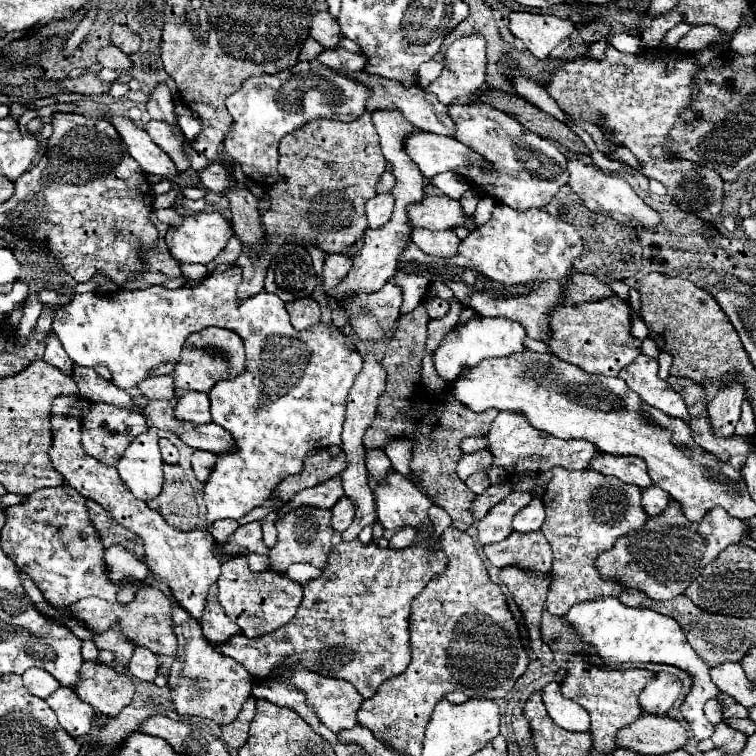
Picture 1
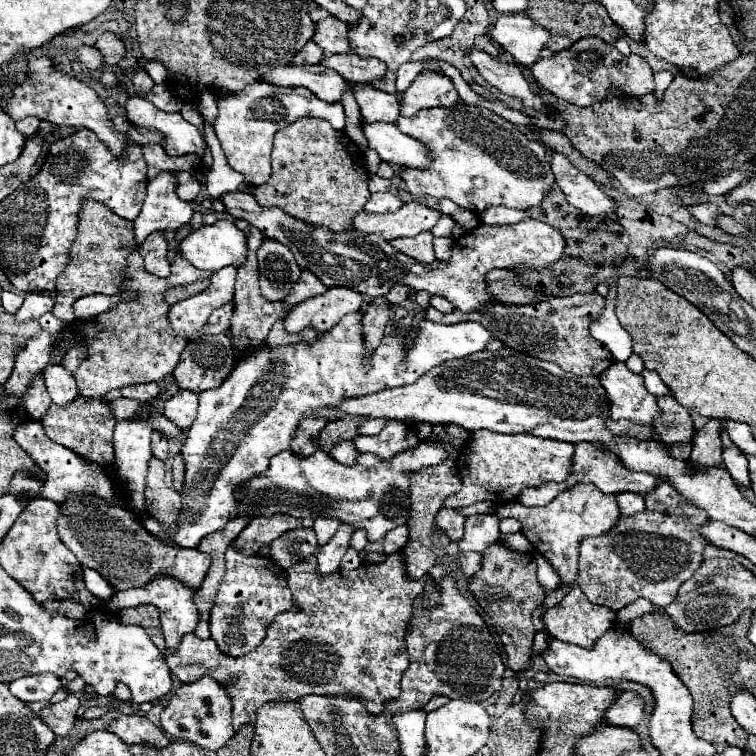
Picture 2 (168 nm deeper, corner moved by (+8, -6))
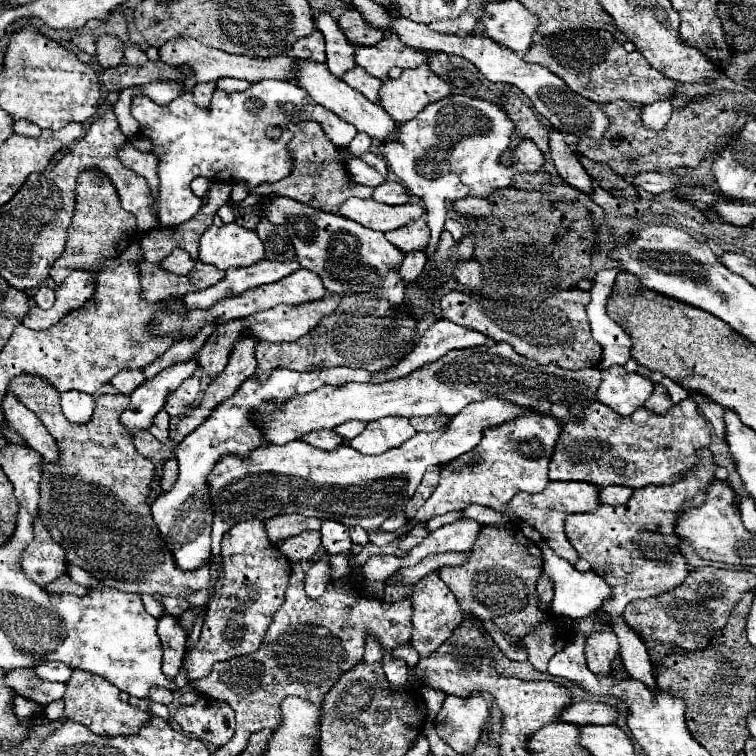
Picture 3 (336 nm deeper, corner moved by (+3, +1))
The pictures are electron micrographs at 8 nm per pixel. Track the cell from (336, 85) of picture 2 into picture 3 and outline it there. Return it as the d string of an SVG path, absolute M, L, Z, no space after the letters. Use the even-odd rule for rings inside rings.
M173 38L169 42L165 42L159 48L159 58L161 62L169 64L169 66L191 66L195 72L197 82L211 82L211 80L219 80L219 78L241 78L247 82L259 82L265 78L277 78L277 80L291 80L293 76L293 58L289 56L277 56L277 58L269 58L269 60L261 60L261 58L249 58L249 56L233 56L215 48L209 48L193 38Z

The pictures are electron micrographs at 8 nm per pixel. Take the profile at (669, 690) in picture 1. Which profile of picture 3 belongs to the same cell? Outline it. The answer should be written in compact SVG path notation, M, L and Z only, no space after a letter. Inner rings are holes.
M573 702L559 716L561 722L587 726L587 724L613 724L619 712L603 702Z

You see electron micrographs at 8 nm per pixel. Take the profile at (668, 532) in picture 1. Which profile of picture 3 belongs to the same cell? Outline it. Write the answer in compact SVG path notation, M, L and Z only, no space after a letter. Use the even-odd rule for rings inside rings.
M699 450L697 466L691 472L687 472L683 480L671 486L643 486L633 492L627 504L599 504L595 510L567 516L565 522L567 540L579 552L579 556L585 558L591 564L591 568L613 588L613 598L607 600L605 612L613 618L613 632L617 634L621 644L619 654L623 666L627 666L631 678L645 682L652 691L656 689L657 682L651 670L645 644L635 636L635 632L631 632L631 628L623 622L621 614L629 602L639 598L643 600L649 596L661 596L685 580L687 564L677 550L681 540L675 534L673 524L679 518L681 510L689 506L699 506L703 502L707 484L715 480L715 468L717 464L713 460L711 450Z

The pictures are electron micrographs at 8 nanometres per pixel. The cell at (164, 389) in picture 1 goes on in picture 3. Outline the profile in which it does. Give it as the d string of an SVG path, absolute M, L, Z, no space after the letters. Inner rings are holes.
M121 370L119 374L115 374L115 378L111 378L111 386L115 386L119 394L131 394L131 390L141 386L143 382L145 378L141 370Z

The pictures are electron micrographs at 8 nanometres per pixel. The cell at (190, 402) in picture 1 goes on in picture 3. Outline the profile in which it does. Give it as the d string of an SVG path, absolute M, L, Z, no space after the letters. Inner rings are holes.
M191 376L175 392L171 392L167 396L167 402L165 402L167 414L171 418L185 414L195 404L197 396L199 396L199 378L197 376Z

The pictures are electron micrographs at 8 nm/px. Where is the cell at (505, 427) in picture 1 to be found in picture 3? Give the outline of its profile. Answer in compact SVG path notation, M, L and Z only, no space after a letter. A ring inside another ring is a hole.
M525 414L513 422L485 430L481 442L471 452L441 466L439 484L417 511L413 522L427 522L435 516L463 510L469 504L487 506L499 514L515 518L515 514L507 510L507 502L517 492L541 492L549 484L549 460L559 432L561 422L541 414Z

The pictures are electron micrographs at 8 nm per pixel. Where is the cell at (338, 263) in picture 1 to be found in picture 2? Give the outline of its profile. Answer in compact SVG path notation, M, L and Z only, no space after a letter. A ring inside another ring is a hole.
M302 271L302 277L298 279L298 283L294 285L290 297L286 297L284 303L288 303L290 307L310 299L310 297L316 297L316 295L322 295L326 293L326 285L322 285L322 281L318 281L318 277L314 277L312 273L308 271Z

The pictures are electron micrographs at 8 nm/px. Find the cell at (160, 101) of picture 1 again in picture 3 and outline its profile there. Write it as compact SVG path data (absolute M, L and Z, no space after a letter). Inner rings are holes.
M131 44L131 46L125 46L125 48L123 48L123 54L125 54L125 60L127 60L129 64L143 66L143 64L147 62L147 56L145 56L145 52L143 52L139 46L135 46L135 44Z

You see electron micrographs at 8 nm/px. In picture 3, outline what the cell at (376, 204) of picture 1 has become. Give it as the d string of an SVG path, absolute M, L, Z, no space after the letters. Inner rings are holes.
M387 180L381 186L375 188L373 198L381 204L389 204L389 206L399 206L399 204L407 204L409 202L409 192L401 182L393 182Z

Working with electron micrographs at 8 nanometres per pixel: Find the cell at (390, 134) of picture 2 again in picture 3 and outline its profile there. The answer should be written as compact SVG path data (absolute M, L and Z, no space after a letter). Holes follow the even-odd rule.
M295 60L295 78L293 78L293 82L299 88L307 90L307 94L311 94L311 98L317 104L321 104L327 110L335 112L339 118L343 118L345 122L353 124L357 130L367 132L377 142L385 142L391 134L397 132L397 124L393 122L393 118L379 104L369 102L363 94L359 94L351 86L347 86L341 78L335 78L327 70L327 64L319 64L319 62L313 62L313 60Z

